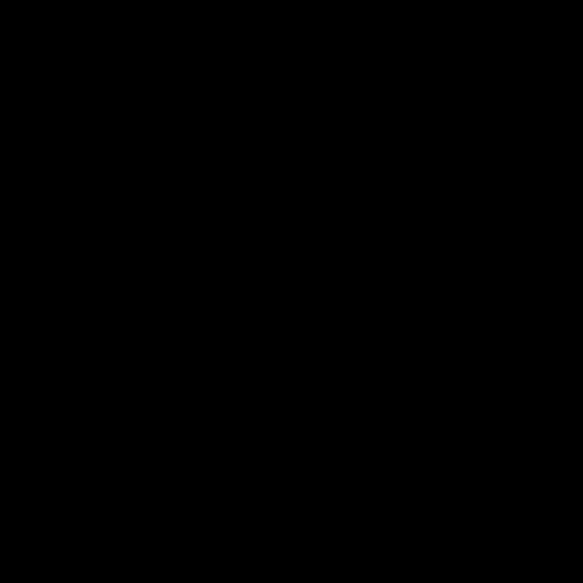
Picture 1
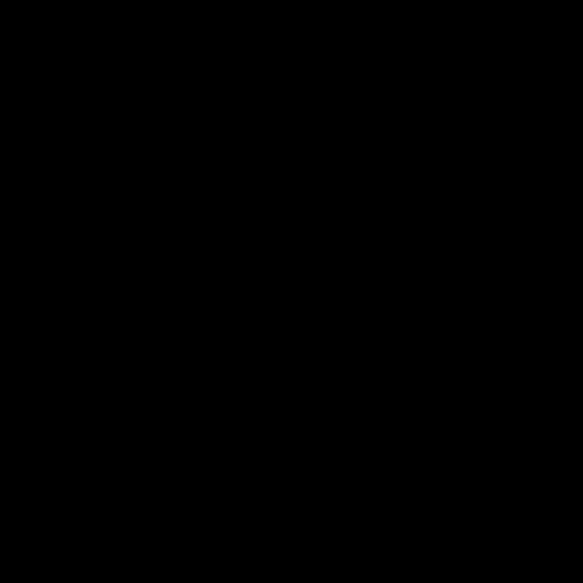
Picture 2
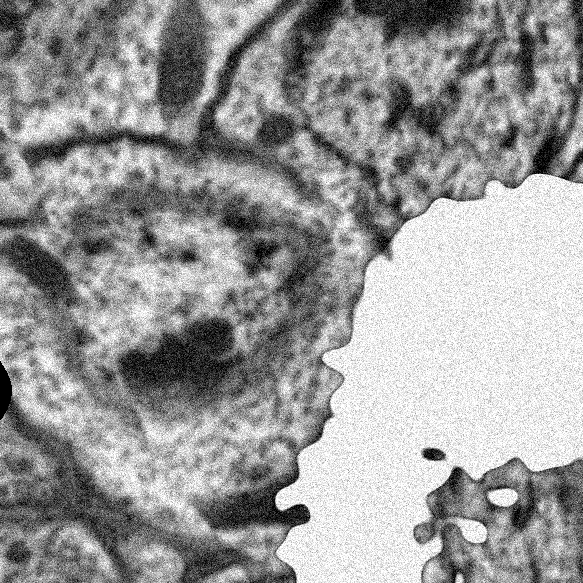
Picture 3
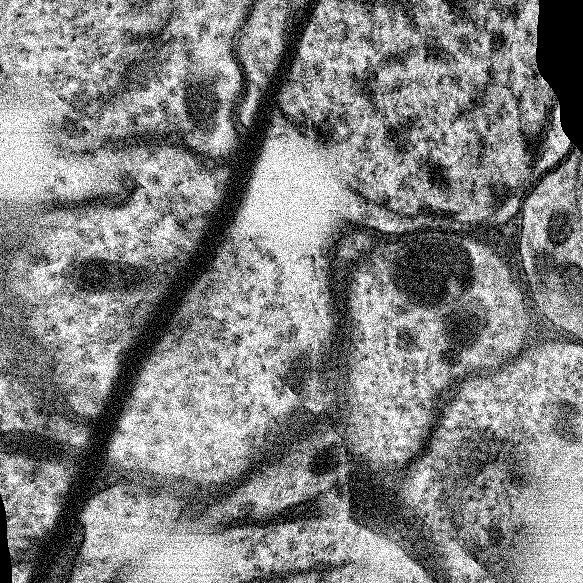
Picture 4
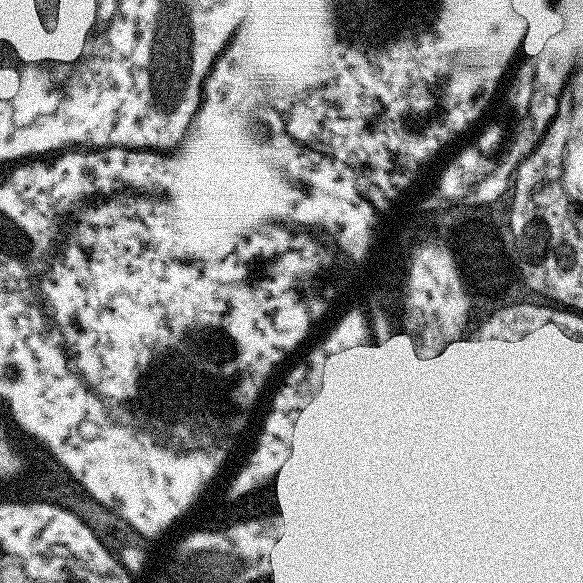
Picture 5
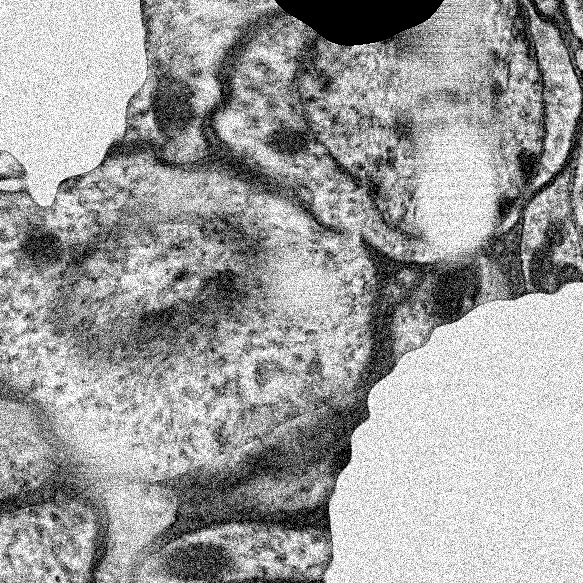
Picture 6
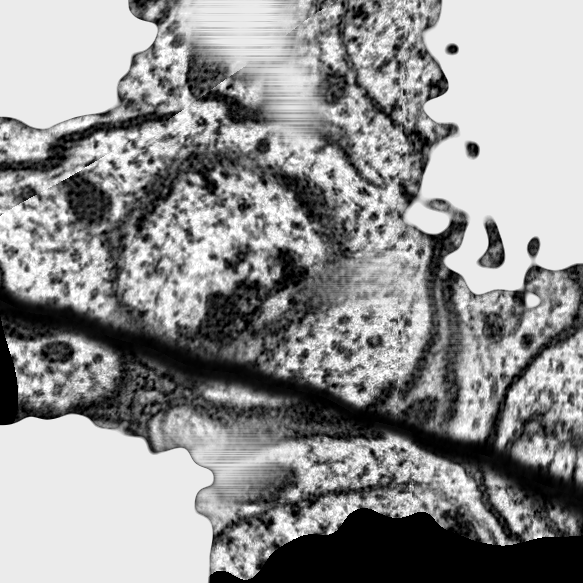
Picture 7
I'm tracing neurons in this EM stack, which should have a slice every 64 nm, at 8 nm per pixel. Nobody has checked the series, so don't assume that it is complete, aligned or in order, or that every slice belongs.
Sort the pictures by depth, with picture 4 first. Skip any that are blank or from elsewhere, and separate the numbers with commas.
4, 6, 7, 3, 5

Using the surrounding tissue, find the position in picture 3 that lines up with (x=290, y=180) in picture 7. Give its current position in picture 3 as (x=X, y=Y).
(x=235, y=224)

